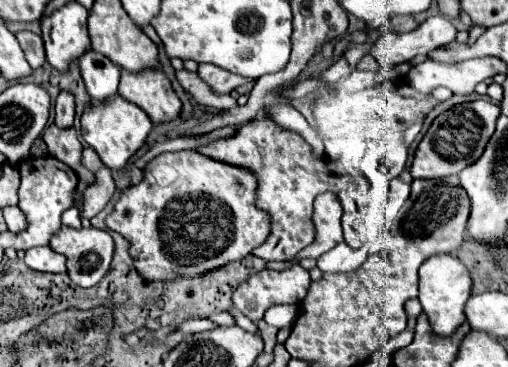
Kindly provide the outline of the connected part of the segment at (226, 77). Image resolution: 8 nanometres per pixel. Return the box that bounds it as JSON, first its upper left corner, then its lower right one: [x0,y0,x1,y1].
[198,64,252,94]

